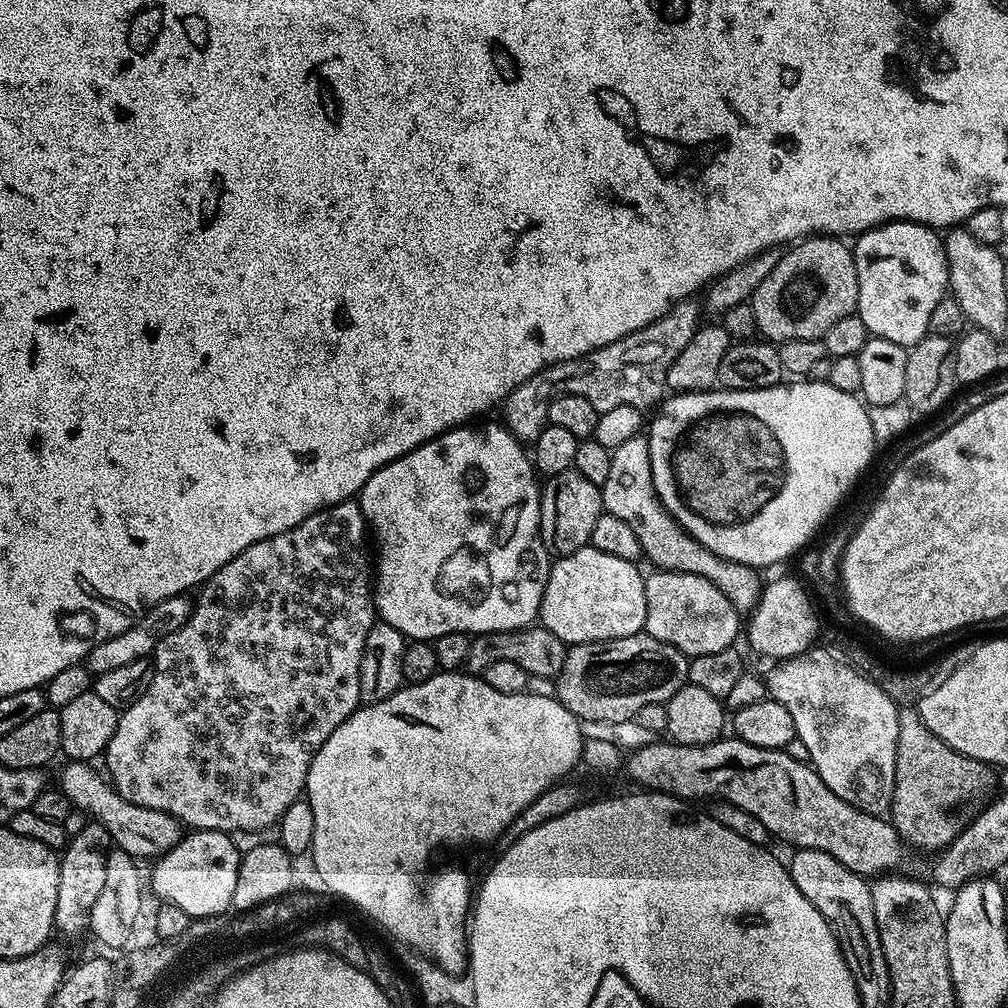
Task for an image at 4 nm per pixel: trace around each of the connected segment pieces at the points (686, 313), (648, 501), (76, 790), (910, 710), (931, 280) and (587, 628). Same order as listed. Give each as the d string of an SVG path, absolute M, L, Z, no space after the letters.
M692 298L680 300L668 309L665 316L650 322L645 328L634 330L634 334L626 334L626 338L618 338L618 342L610 342L610 346L602 346L585 356L549 364L541 372L534 374L526 382L522 382L522 386L518 386L502 401L502 409L504 408L502 420L508 431L513 432L516 439L521 442L536 441L538 434L548 424L549 402L555 396L562 394L578 394L582 398L586 398L590 402L590 406L594 406L599 413L614 410L614 406L634 406L641 410L648 410L648 407L651 409L653 406L659 405L666 396L668 371L674 358L678 358L678 354L682 354L682 350L686 350L686 342L690 342L690 338L694 338L696 329L701 327L700 308L695 302L696 300Z
M647 435L629 438L622 442L622 446L611 449L611 453L610 474L602 485L604 512L614 518L622 518L622 522L626 522L630 530L634 530L643 559L648 559L652 566L665 572L689 572L714 582L714 586L718 586L718 590L722 590L722 594L726 594L726 598L730 598L730 602L738 610L755 608L758 599L757 569L748 564L724 560L718 554L706 550L706 546L702 546L685 532L660 504L652 485Z
M68 762L65 765L58 781L60 791L66 794L66 798L70 798L73 809L85 812L95 823L101 824L108 831L109 841L119 851L130 854L133 858L159 858L182 838L182 825L179 820L162 810L150 810L127 801L103 775L100 777L92 769L91 763Z
M901 707L898 718L898 746L896 747L896 777L894 778L894 798L890 809L890 823L896 827L901 841L913 844L916 848L936 848L943 850L952 843L958 835L957 825L952 825L952 820L944 816L947 808L960 804L980 784L986 772L985 765L980 761L958 754L942 738L938 738L922 722L919 711L915 707Z
M890 220L855 237L858 270L856 312L872 336L913 346L929 335L930 313L946 298L948 263L944 241L937 229L912 220Z
M594 547L579 548L574 554L569 556L561 556L549 567L548 581L546 582L546 590L542 594L542 602L540 603L539 623L546 630L550 630L550 634L554 634L566 646L573 644L593 644L599 640L613 640L614 638L626 638L644 631L644 623L646 622L646 590L644 589L643 571L636 569L637 565L633 561L626 558L614 558L614 554L602 554L602 550Z

